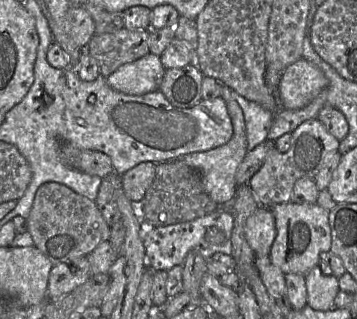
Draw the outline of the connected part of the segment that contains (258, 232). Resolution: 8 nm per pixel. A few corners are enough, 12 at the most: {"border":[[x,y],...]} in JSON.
{"border":[[271,209],[246,220],[245,237],[257,256],[269,256],[276,237]]}

